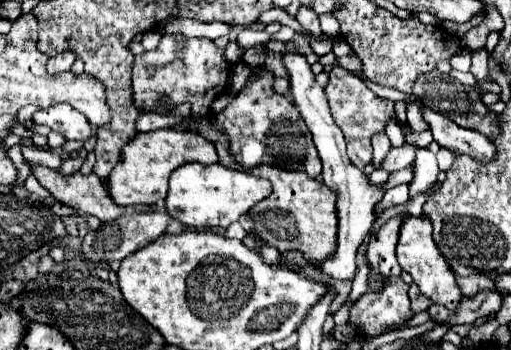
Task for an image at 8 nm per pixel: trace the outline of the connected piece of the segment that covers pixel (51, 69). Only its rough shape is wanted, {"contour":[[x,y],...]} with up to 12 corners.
{"contour":[[59,53],[47,63],[47,73],[57,75],[71,69],[75,53]]}

